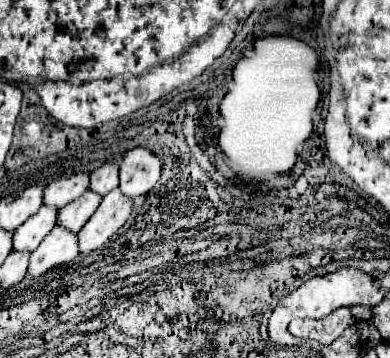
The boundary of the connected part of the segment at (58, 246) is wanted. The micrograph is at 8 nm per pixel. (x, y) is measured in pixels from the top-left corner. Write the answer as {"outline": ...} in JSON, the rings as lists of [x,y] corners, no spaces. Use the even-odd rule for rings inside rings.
{"outline":[[[54,227],[44,237],[44,241],[38,245],[38,249],[32,251],[26,277],[30,277],[30,279],[40,277],[54,267],[60,267],[60,265],[74,261],[76,255],[78,255],[76,233],[64,231],[62,227]]]}

